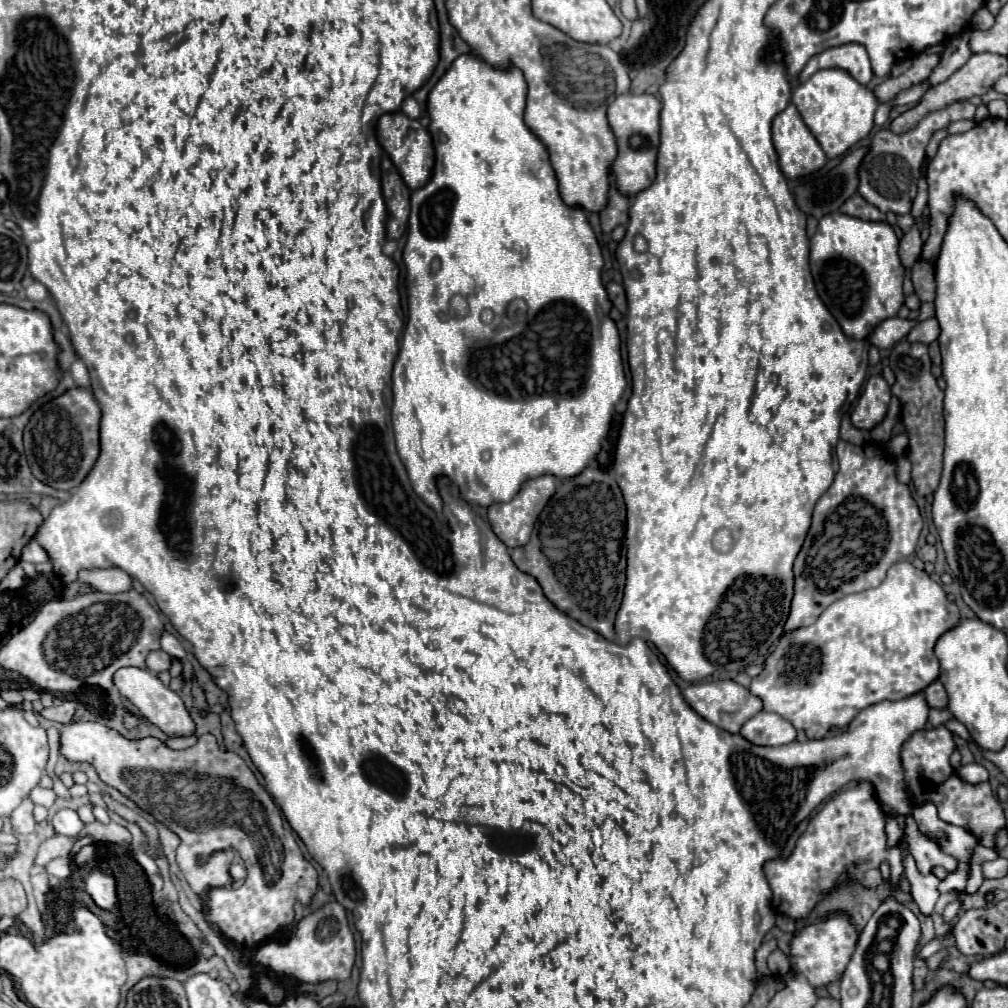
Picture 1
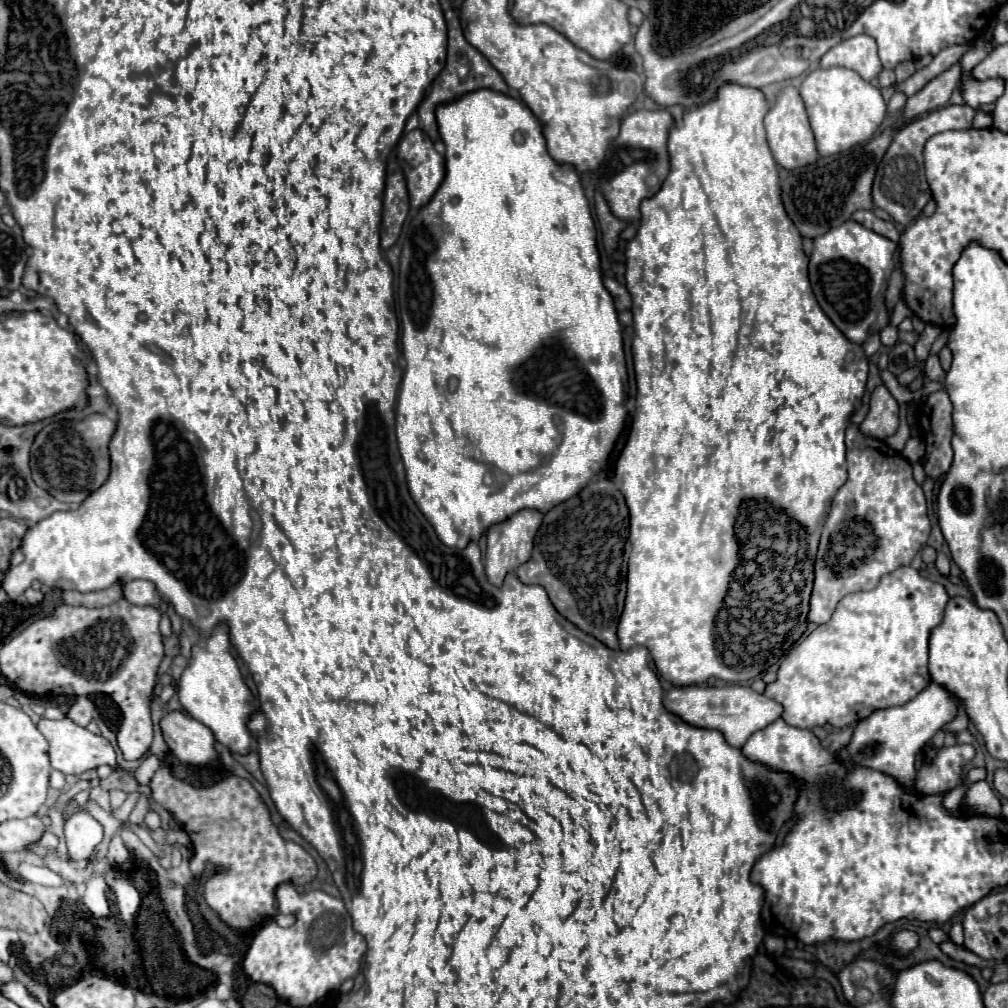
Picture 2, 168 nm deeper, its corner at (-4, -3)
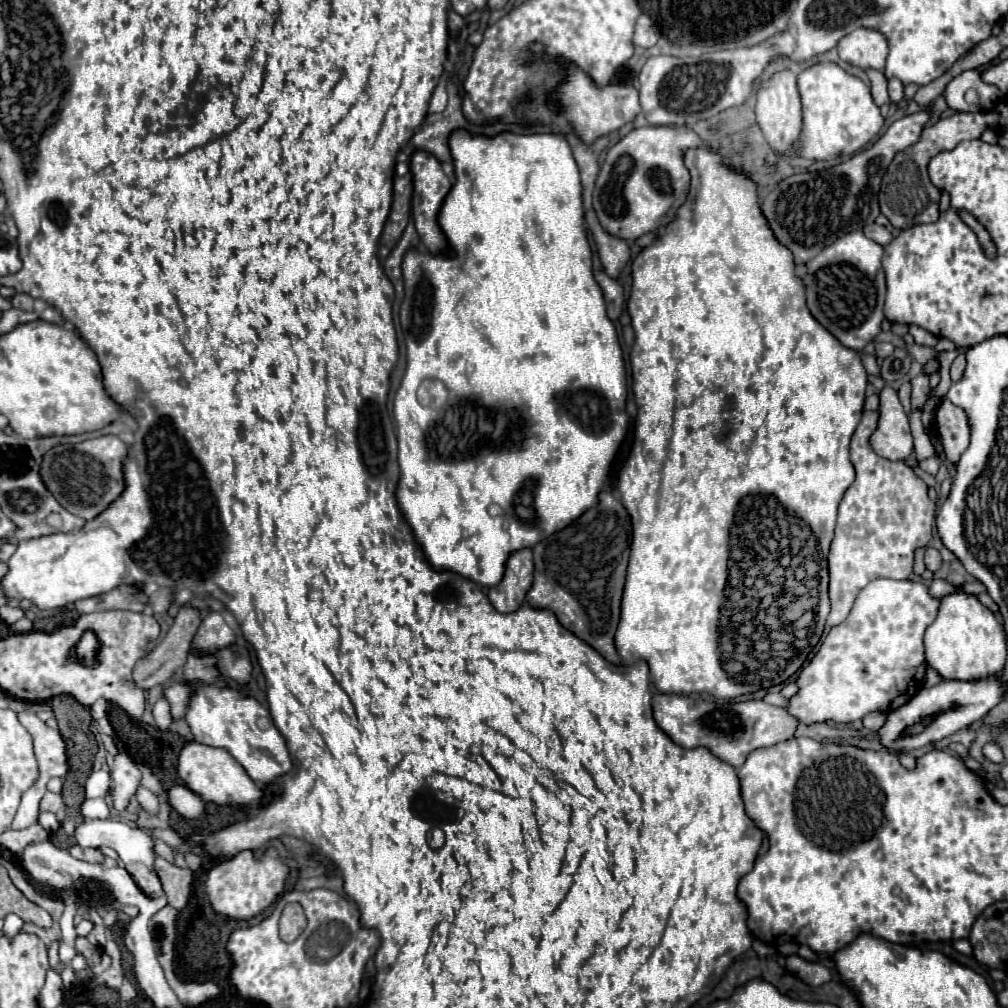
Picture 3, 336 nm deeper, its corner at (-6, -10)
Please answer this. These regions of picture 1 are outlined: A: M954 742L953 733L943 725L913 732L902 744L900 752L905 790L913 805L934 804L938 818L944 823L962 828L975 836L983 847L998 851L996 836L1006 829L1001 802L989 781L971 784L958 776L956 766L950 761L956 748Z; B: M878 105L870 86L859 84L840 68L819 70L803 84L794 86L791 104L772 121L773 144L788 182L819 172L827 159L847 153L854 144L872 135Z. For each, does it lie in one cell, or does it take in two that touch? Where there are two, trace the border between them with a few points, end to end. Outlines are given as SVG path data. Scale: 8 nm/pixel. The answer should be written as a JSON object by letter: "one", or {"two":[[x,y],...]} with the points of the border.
{"A":"one","B":{"two":[[791,102],[809,130],[827,158]]}}

